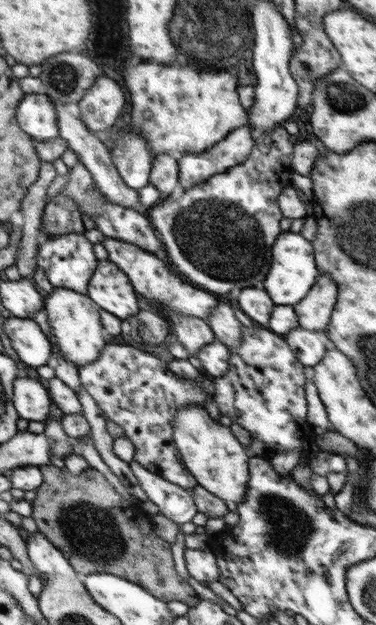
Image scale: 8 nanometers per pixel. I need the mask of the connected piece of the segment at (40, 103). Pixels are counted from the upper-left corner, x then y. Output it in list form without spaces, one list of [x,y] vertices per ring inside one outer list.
[[[45,93],[26,94],[18,107],[18,123],[37,142],[44,142],[61,135],[57,109]]]

